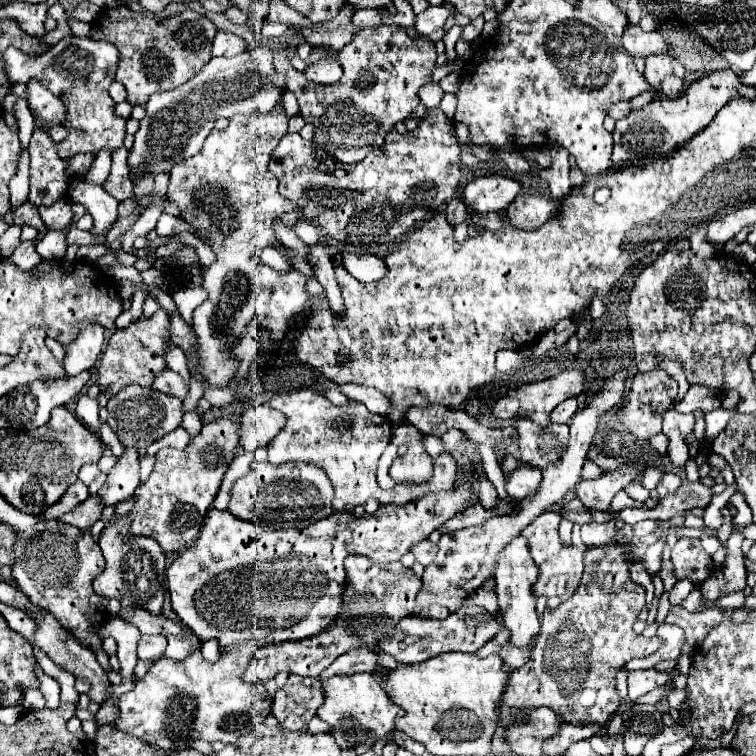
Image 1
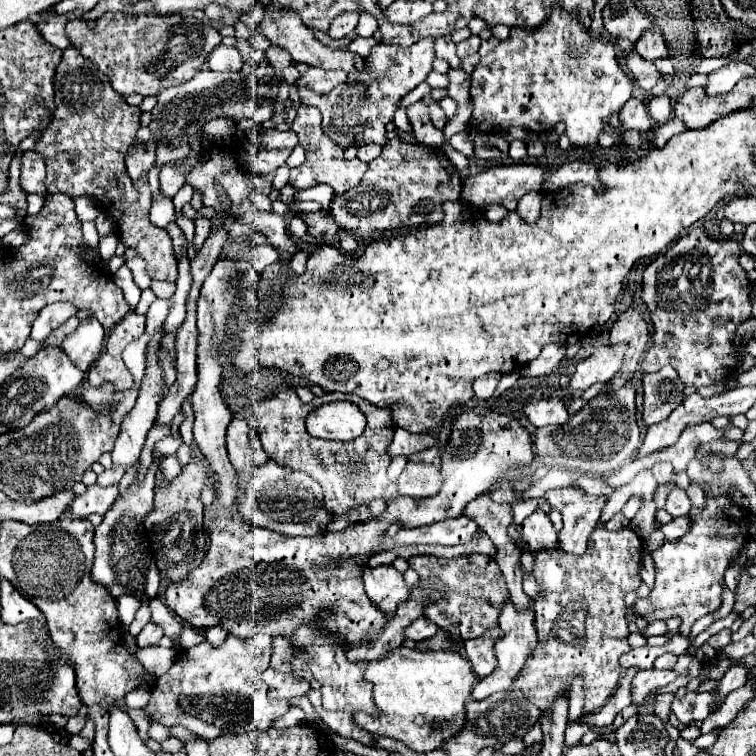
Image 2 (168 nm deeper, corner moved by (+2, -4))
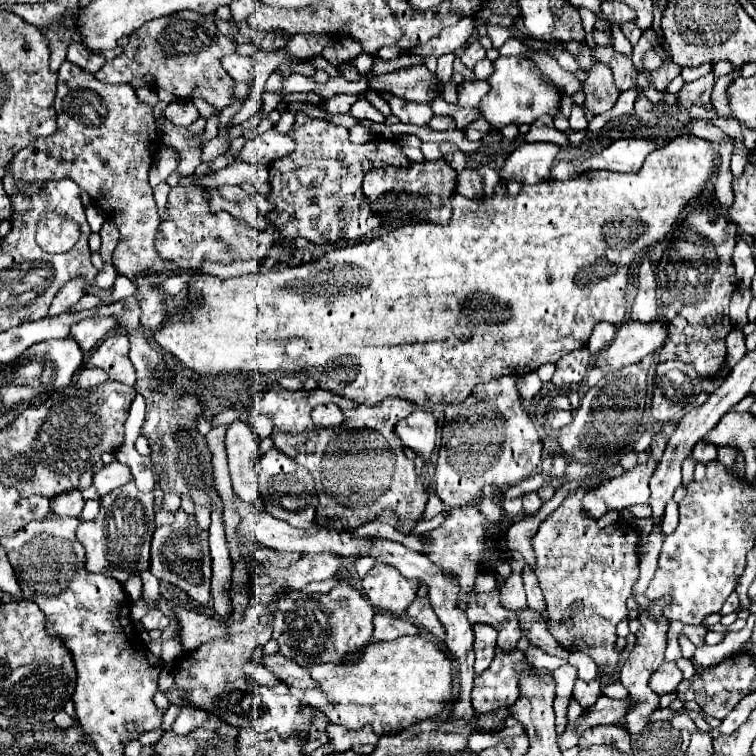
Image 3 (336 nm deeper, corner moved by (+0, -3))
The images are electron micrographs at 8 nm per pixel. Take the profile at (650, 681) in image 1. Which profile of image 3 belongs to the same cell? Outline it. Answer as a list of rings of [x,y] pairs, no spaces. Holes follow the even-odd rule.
[[[663,662],[661,668],[657,668],[657,672],[649,678],[649,688],[663,696],[663,694],[669,694],[669,692],[675,692],[677,690],[677,684],[683,680],[683,674],[681,670],[677,668],[677,664],[673,662]]]

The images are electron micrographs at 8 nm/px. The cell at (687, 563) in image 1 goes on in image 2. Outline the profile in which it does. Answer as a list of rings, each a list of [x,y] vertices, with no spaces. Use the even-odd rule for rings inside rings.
[[[705,493],[705,507],[695,507],[689,511],[689,531],[677,541],[665,541],[657,551],[653,551],[655,561],[655,585],[647,597],[637,597],[633,603],[633,611],[643,615],[647,621],[679,617],[683,621],[683,631],[689,631],[691,625],[715,613],[721,607],[721,593],[725,587],[723,573],[731,565],[733,555],[741,553],[749,541],[751,513],[739,511],[731,515],[727,509],[731,507],[731,499],[727,495],[711,495]]]

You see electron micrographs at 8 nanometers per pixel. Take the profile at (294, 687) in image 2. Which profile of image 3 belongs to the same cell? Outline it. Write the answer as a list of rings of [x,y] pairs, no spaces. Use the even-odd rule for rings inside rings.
[[[249,662],[249,664],[245,664],[245,672],[247,672],[249,678],[255,680],[257,684],[263,684],[263,686],[277,686],[277,684],[281,684],[281,680],[279,680],[271,670],[267,670],[267,668],[261,666],[261,664]]]

